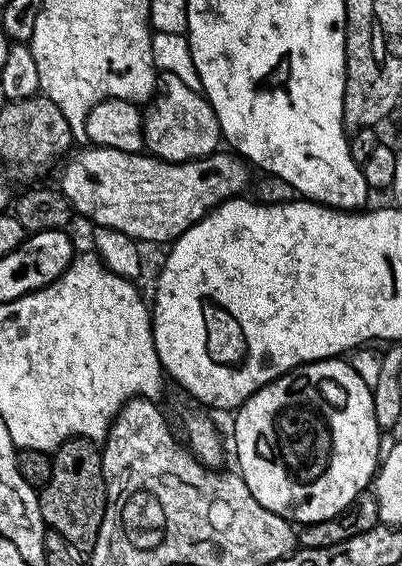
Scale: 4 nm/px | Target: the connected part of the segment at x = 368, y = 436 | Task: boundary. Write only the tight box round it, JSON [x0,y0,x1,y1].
[234,360,381,526]

